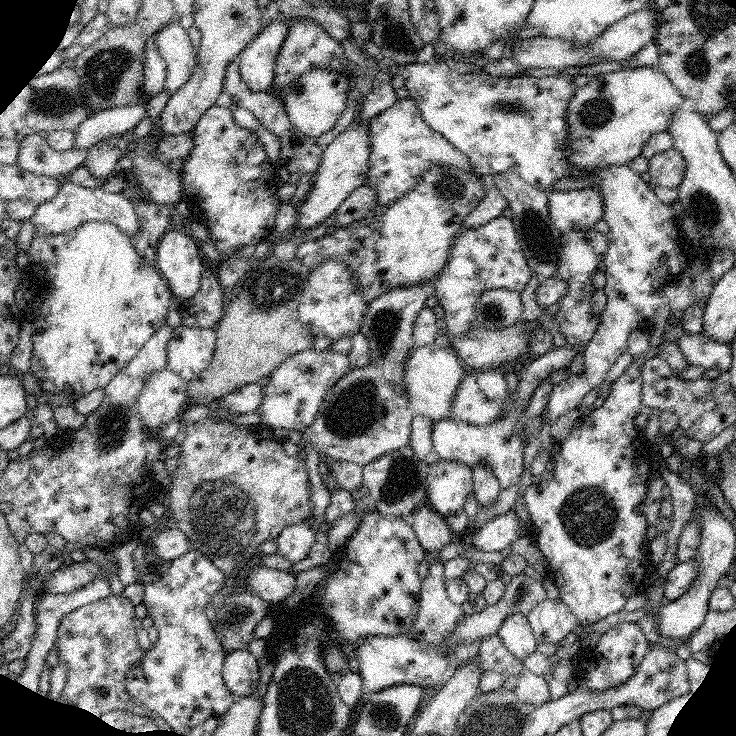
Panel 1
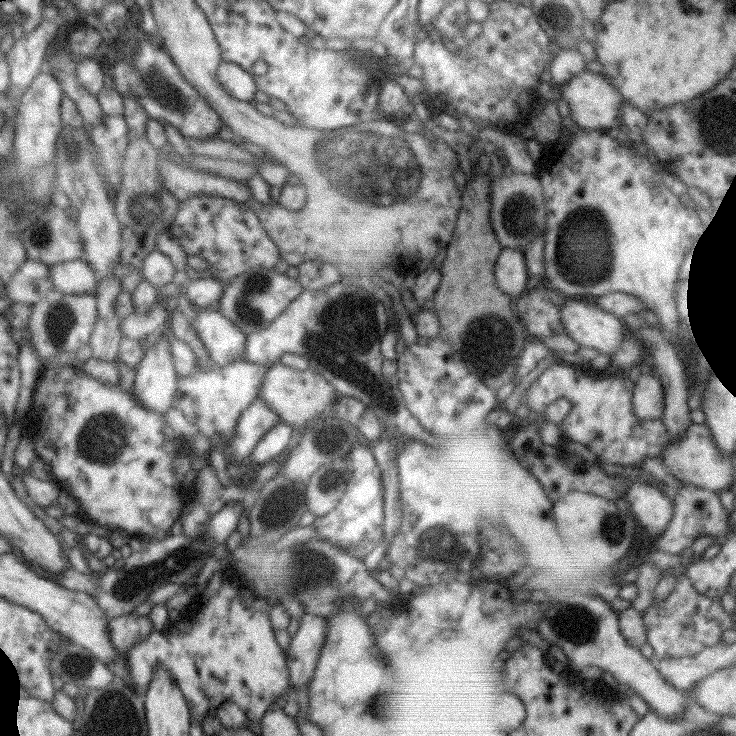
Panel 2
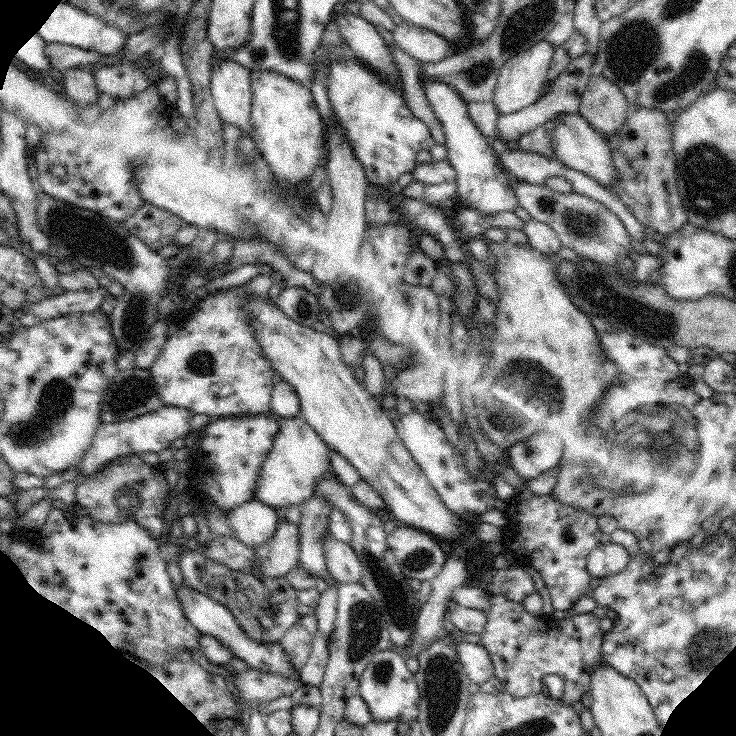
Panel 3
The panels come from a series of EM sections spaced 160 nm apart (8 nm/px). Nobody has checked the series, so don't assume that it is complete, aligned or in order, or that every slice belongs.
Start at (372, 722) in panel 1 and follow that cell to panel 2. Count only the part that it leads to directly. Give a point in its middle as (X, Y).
(110, 139)

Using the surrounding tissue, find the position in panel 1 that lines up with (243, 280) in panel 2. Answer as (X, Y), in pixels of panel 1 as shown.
(402, 515)

